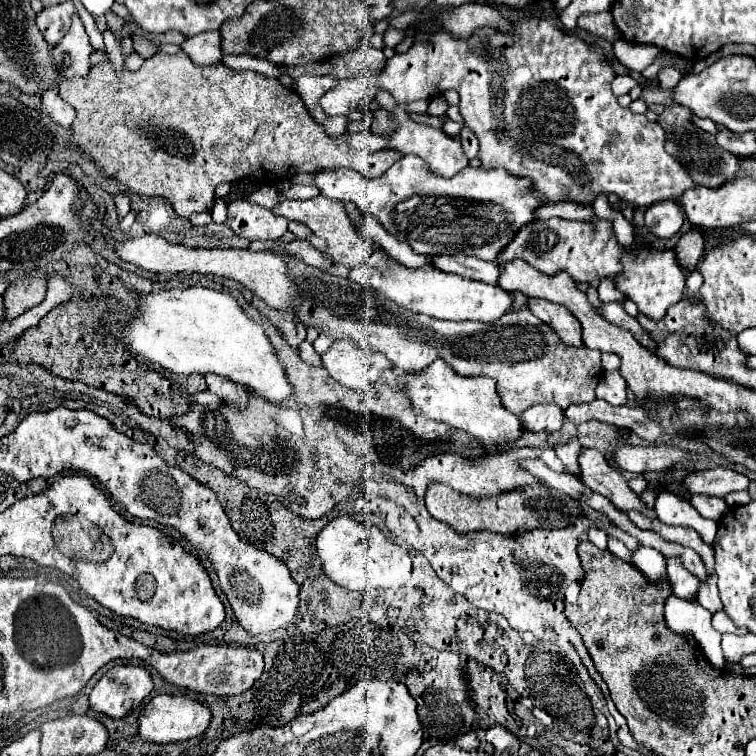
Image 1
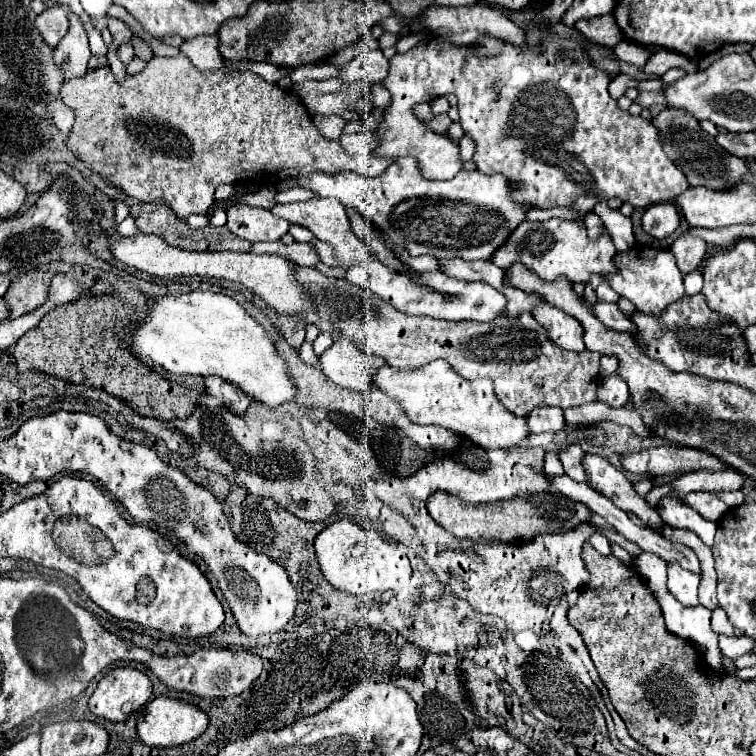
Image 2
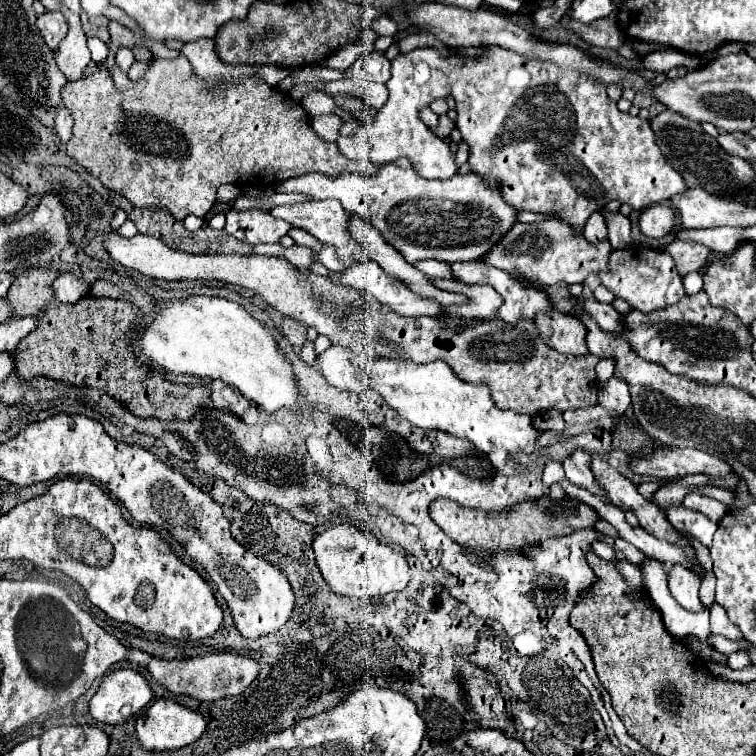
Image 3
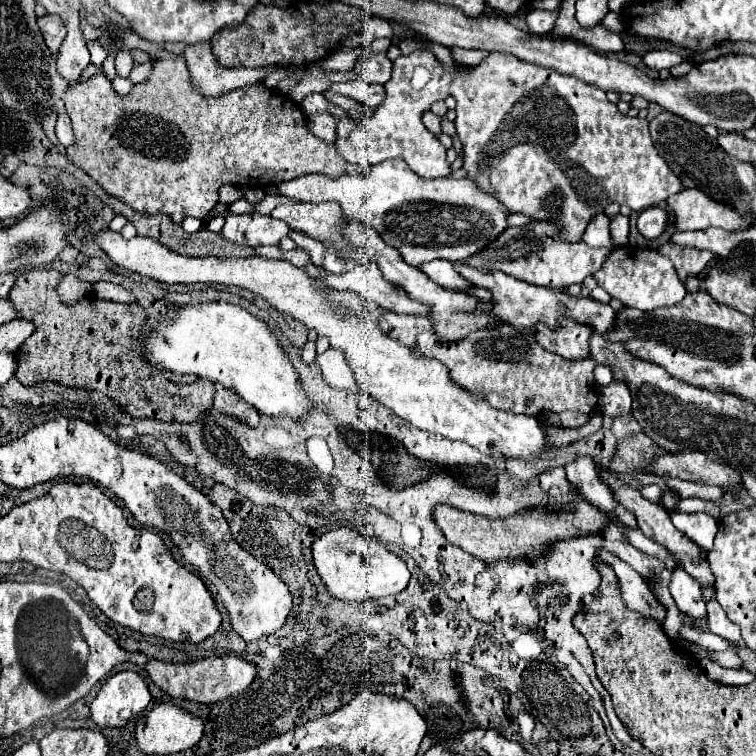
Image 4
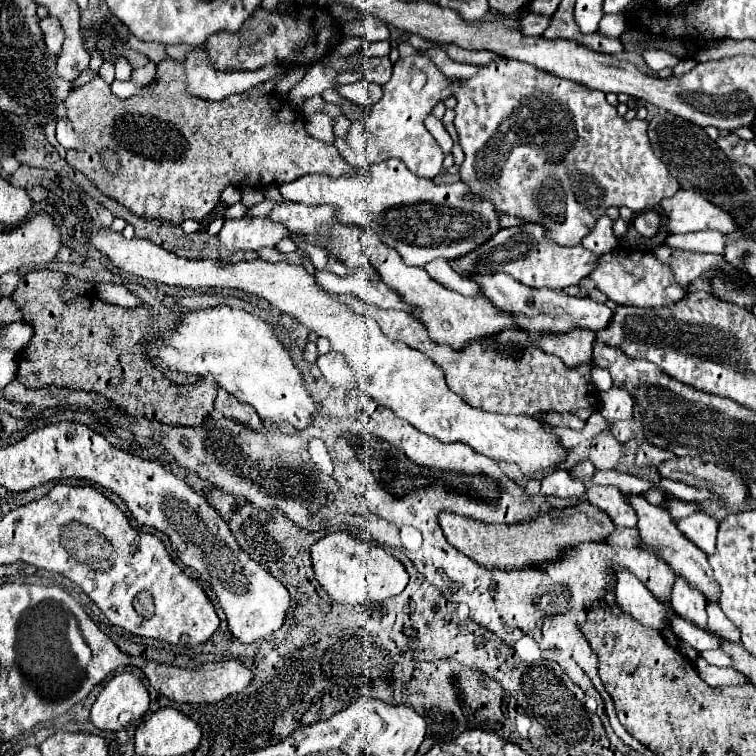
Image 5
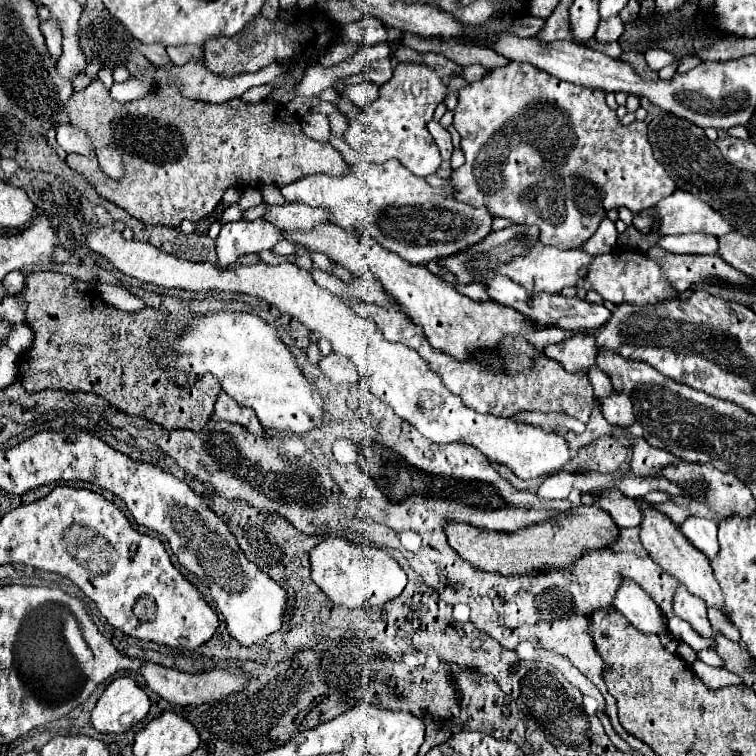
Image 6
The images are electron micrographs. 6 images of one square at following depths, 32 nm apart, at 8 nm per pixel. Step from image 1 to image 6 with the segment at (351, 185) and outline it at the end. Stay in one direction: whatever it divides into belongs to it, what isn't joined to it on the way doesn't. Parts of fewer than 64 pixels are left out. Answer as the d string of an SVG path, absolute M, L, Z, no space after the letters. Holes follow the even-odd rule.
M388 160L384 164L360 164L352 166L344 176L324 176L312 174L304 176L282 188L282 196L288 202L302 202L308 206L322 206L330 208L330 222L340 224L346 230L360 230L368 232L376 238L384 248L400 254L408 264L428 264L430 260L452 256L458 252L468 250L470 246L482 242L492 232L494 216L488 212L486 206L472 206L454 198L456 188L448 186L430 186L426 178L414 176L408 168L404 168L398 160Z

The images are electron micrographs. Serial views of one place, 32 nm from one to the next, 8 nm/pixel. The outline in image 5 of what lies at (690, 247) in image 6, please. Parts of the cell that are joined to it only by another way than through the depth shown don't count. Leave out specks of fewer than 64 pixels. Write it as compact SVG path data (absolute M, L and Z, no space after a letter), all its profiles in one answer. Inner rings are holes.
M702 230L685 234L671 234L666 239L666 246L674 246L680 250L692 252L712 252L724 256L724 248L728 244L728 234L718 230Z

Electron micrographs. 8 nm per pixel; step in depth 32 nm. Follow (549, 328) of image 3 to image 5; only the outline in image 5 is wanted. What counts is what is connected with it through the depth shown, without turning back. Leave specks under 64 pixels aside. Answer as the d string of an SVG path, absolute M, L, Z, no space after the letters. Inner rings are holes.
M572 328L568 332L548 334L548 338L540 336L540 348L548 354L560 356L564 364L576 366L592 360L592 340L596 334L586 328Z

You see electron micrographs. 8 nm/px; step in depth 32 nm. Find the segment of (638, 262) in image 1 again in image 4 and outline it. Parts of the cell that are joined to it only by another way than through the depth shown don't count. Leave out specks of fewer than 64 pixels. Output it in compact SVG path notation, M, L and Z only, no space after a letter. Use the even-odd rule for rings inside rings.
M614 248L604 268L594 274L598 284L606 288L612 298L624 302L630 308L638 308L644 312L678 304L686 296L686 288L680 282L676 268L670 258L662 256L656 250L642 250L642 248Z

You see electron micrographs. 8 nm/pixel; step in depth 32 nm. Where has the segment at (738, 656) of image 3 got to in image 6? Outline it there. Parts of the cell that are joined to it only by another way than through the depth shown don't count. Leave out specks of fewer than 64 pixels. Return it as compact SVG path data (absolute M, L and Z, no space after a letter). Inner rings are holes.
M701 650L697 652L697 659L702 660L708 665L721 667L724 665L723 658L718 651Z

